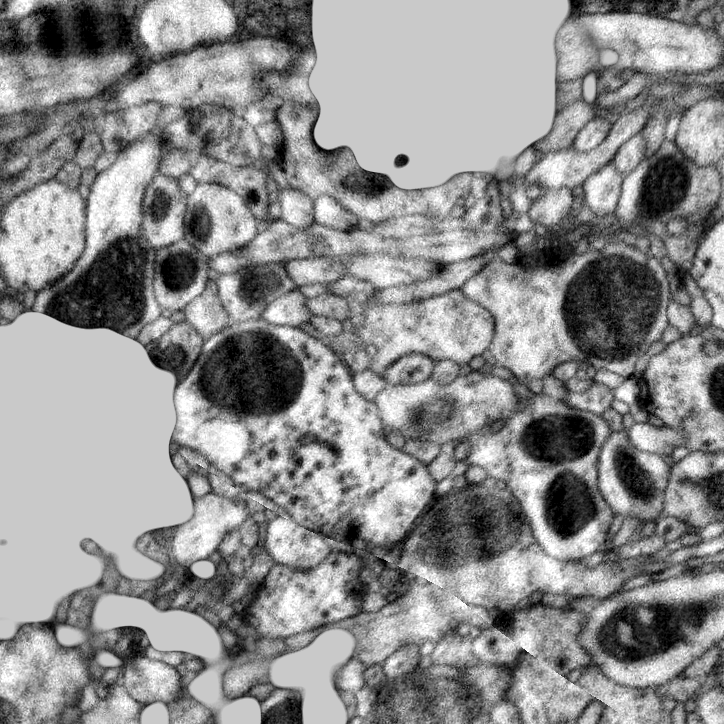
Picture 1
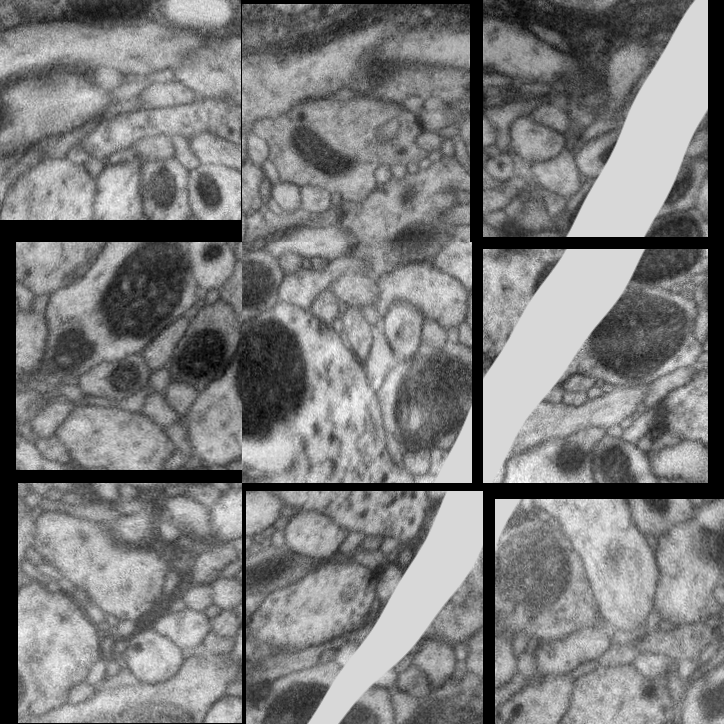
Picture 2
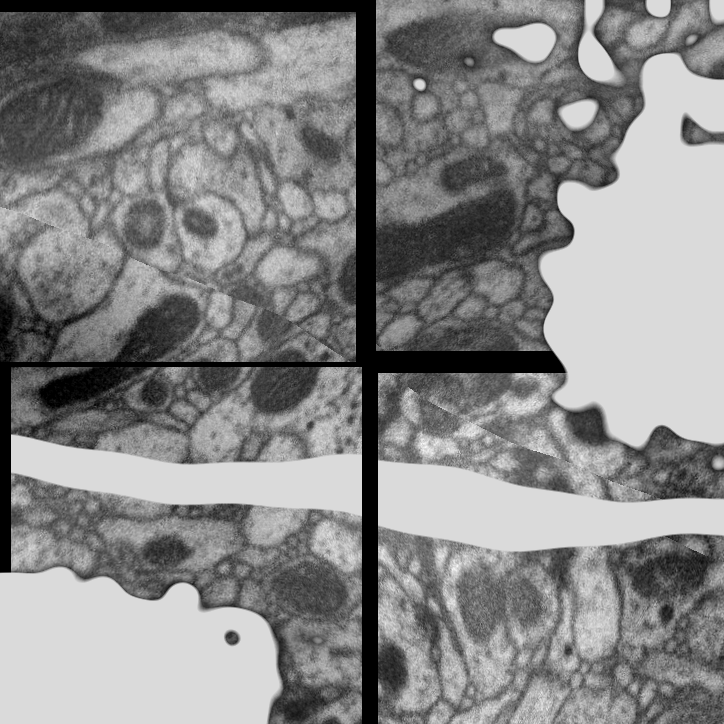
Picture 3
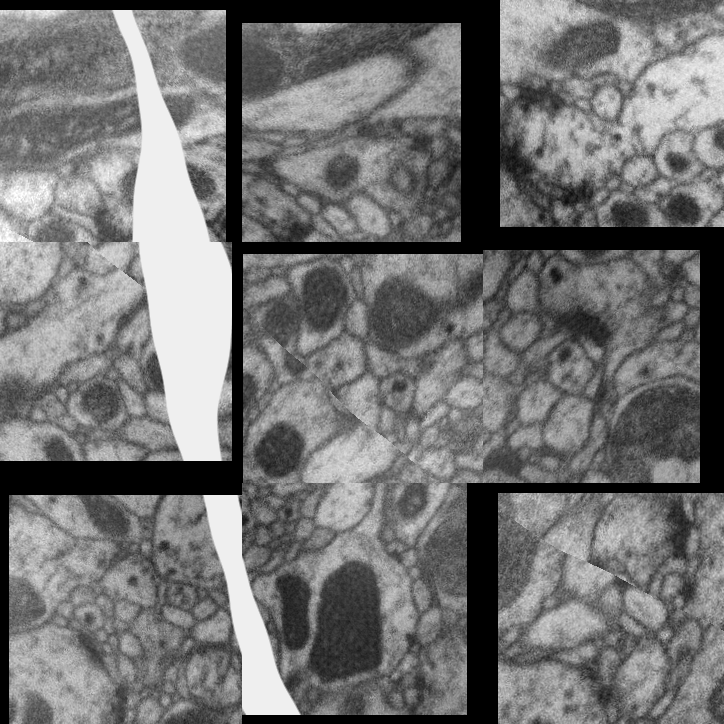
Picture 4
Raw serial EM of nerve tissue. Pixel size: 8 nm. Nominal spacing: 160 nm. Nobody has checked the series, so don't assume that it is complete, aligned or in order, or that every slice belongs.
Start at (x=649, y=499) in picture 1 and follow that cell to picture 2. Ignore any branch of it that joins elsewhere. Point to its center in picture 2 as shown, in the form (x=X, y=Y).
(x=623, y=475)

